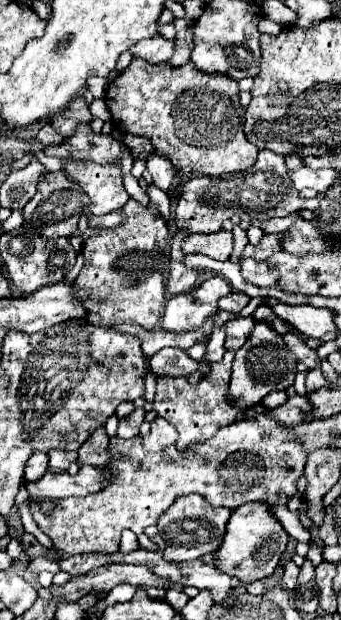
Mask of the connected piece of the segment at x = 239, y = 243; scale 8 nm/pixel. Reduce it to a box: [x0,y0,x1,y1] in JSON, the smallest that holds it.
[230,225,248,263]

